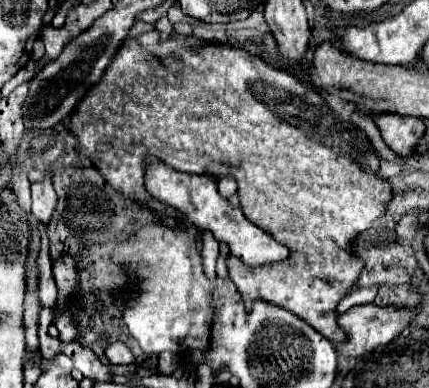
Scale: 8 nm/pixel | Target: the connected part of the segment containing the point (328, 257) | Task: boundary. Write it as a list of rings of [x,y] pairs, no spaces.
[[[146,32],[146,34],[140,34],[136,38],[126,38],[122,42],[122,46],[118,48],[116,56],[112,58],[112,62],[108,64],[108,70],[104,70],[104,78],[100,78],[100,82],[96,86],[92,86],[92,90],[88,94],[84,94],[84,100],[78,102],[76,110],[72,110],[70,118],[66,120],[66,126],[70,130],[70,134],[78,140],[78,150],[84,158],[88,158],[94,168],[106,178],[108,184],[112,184],[120,194],[124,194],[126,198],[130,198],[132,202],[144,206],[144,208],[150,208],[150,210],[156,210],[164,216],[178,216],[176,210],[172,210],[172,206],[164,204],[164,202],[158,202],[156,198],[152,198],[144,186],[144,174],[146,174],[146,168],[144,168],[144,156],[156,156],[160,162],[164,162],[166,166],[172,166],[174,170],[186,170],[186,172],[192,172],[196,166],[202,166],[202,170],[198,170],[200,174],[210,174],[214,178],[222,178],[226,174],[234,176],[236,178],[236,184],[238,184],[238,198],[240,198],[240,208],[244,212],[244,216],[256,224],[258,228],[262,228],[264,232],[268,232],[276,242],[288,246],[290,254],[286,260],[280,260],[280,262],[268,262],[268,264],[260,264],[260,266],[248,266],[244,264],[240,258],[236,256],[228,256],[226,258],[226,266],[228,266],[228,272],[230,272],[230,278],[232,282],[236,284],[238,292],[242,294],[244,298],[244,306],[248,308],[248,312],[252,310],[252,302],[256,300],[266,300],[266,302],[272,302],[274,306],[280,306],[292,314],[296,314],[298,318],[302,318],[304,322],[308,322],[314,330],[318,330],[320,334],[324,334],[328,340],[332,342],[342,342],[344,332],[340,330],[338,326],[338,314],[336,314],[336,304],[346,296],[346,292],[358,282],[358,276],[360,276],[360,270],[364,266],[364,262],[360,258],[354,256],[354,252],[350,250],[350,242],[360,234],[364,232],[370,222],[374,222],[384,204],[388,202],[388,198],[392,198],[392,186],[386,182],[386,180],[380,180],[376,176],[376,162],[378,156],[370,152],[368,148],[368,138],[362,138],[358,136],[358,132],[354,130],[352,122],[346,122],[342,120],[330,106],[328,102],[324,100],[324,96],[302,84],[298,78],[294,78],[290,72],[286,70],[278,70],[274,66],[268,66],[264,64],[264,60],[256,54],[250,54],[248,50],[244,48],[236,48],[236,46],[222,46],[222,44],[216,44],[216,42],[202,42],[200,38],[196,36],[170,36],[168,40],[160,40],[160,32]]]

